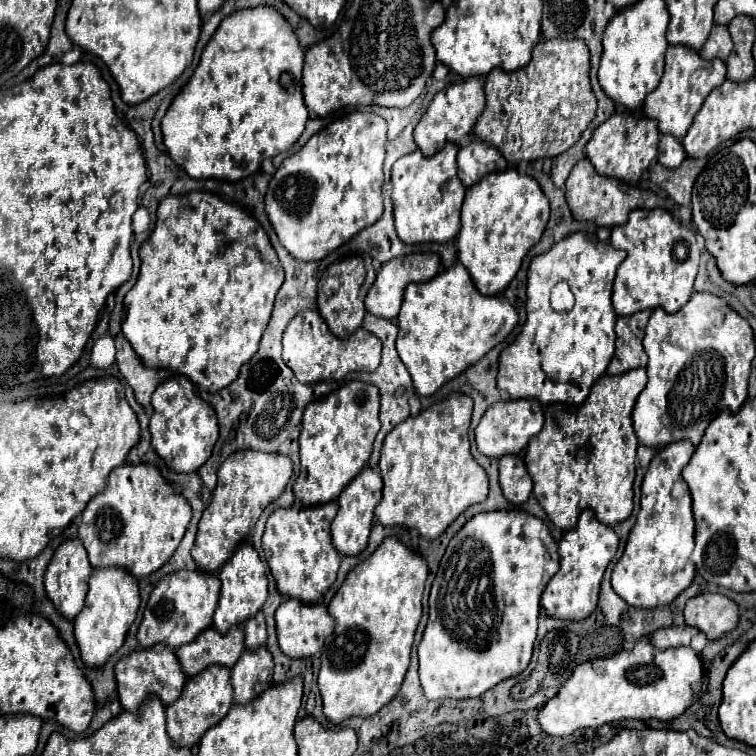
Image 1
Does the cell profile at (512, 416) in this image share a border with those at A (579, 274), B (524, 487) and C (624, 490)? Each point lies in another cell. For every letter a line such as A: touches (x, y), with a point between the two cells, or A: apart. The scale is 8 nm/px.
A: touches (525, 398)
B: touches (510, 454)
C: touches (541, 428)

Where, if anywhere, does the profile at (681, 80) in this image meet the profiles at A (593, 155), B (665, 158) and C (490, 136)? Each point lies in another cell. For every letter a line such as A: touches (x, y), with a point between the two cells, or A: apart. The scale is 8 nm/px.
A: touches (657, 123)
B: touches (672, 135)
C: apart

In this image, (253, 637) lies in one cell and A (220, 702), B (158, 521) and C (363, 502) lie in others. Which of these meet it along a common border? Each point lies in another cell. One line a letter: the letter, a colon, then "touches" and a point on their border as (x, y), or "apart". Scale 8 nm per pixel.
A: apart
B: apart
C: apart

